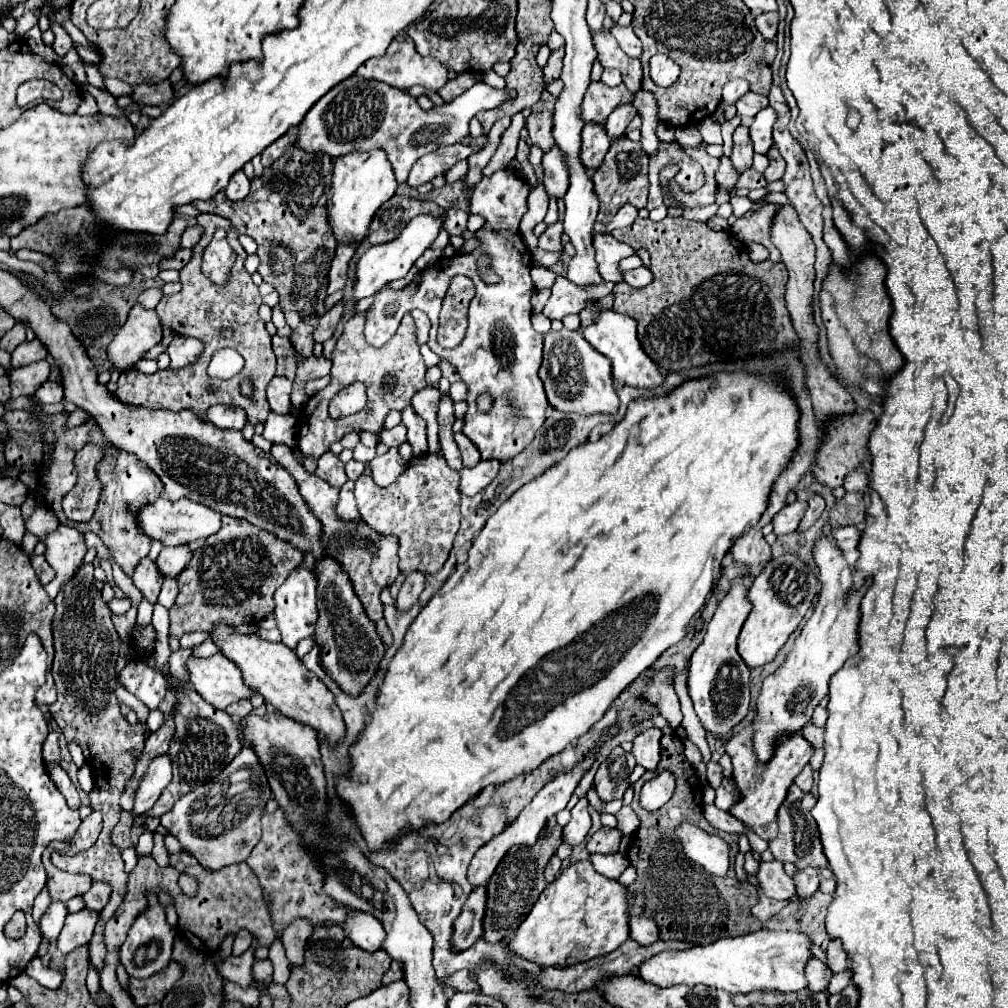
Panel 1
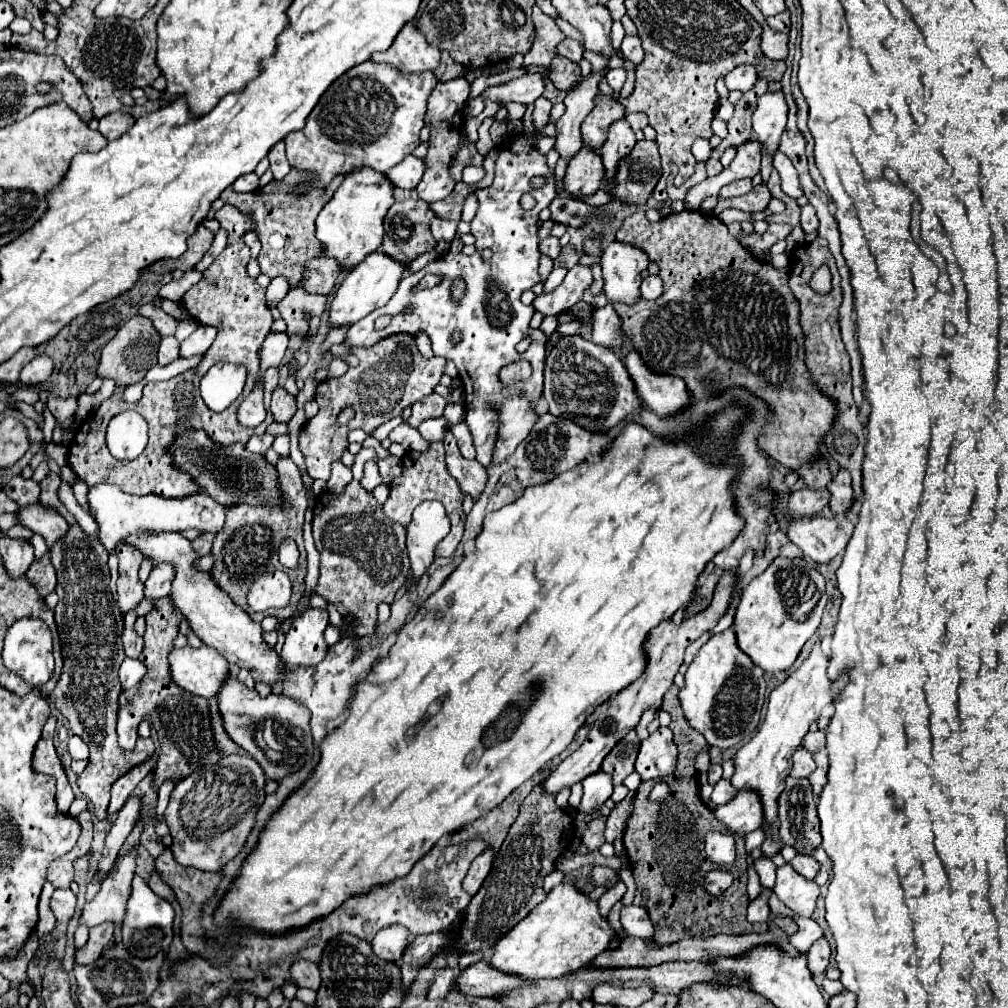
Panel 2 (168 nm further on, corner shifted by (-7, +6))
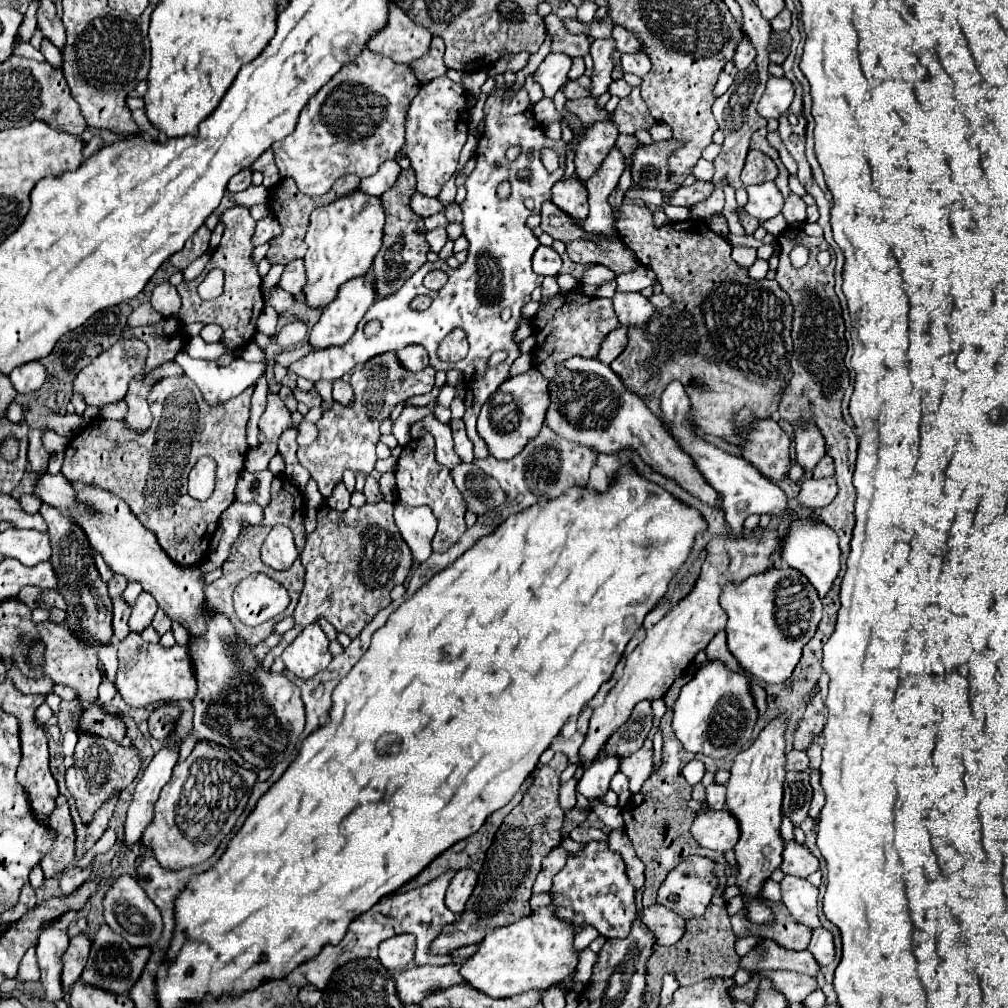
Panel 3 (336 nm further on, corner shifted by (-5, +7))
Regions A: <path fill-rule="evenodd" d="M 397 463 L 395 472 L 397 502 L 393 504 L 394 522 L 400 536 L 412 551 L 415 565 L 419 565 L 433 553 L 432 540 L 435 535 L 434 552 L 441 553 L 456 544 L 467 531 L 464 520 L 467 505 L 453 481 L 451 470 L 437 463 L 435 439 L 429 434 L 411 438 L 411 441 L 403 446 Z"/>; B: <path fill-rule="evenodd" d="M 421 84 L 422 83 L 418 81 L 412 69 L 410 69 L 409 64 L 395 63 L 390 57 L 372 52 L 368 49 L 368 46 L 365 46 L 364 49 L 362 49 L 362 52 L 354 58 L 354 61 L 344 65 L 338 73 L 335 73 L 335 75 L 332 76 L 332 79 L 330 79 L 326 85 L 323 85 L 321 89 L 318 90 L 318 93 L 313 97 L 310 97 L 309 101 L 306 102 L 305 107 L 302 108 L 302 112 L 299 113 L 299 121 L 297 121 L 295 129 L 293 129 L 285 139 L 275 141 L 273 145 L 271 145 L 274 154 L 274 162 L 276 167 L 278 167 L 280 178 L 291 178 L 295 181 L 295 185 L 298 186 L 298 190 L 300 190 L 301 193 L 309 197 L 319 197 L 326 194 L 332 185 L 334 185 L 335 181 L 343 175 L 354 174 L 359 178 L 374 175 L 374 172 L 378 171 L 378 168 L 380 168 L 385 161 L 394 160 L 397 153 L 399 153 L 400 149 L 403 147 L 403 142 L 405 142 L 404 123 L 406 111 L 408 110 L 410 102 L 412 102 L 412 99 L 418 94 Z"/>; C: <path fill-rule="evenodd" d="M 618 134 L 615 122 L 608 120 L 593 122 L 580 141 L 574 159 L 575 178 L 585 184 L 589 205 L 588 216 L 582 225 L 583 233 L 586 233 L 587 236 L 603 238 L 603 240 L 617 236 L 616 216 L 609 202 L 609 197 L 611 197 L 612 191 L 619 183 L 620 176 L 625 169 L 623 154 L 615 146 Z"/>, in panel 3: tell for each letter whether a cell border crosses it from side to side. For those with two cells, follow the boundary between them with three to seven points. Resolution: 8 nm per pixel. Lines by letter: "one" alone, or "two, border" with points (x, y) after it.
A: two, border (397, 502), (408, 506), (425, 505), (434, 515), (436, 521), (435, 534)
B: one
C: two, border (614, 145), (600, 167), (584, 183)

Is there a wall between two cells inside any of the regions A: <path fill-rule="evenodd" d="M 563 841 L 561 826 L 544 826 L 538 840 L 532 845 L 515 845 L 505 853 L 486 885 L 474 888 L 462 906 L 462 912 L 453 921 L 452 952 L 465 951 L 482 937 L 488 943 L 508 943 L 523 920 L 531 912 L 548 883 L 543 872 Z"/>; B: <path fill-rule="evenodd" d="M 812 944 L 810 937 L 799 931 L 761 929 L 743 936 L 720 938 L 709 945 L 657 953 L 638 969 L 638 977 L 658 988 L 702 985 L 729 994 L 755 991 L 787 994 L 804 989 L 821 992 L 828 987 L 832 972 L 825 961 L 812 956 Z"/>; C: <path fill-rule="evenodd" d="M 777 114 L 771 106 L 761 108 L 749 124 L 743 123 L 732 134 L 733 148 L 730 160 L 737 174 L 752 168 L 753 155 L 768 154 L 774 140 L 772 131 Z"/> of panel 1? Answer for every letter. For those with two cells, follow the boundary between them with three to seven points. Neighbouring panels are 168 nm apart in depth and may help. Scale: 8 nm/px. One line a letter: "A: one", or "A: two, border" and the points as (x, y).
A: two, border (486, 885), (484, 914), (481, 925), (482, 936)
B: two, border (811, 955), (804, 965), (804, 977), (808, 988)
C: two, border (748, 124), (748, 135), (754, 152)

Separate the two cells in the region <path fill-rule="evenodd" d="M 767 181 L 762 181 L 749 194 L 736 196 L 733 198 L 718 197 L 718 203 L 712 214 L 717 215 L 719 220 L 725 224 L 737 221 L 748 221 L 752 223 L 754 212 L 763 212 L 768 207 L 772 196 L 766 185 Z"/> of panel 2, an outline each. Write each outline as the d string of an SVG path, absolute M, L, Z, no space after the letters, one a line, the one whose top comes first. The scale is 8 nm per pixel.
M762 181L749 194L736 196L733 198L718 197L718 203L712 214L720 214L723 210L734 208L743 212L754 213L763 212L768 207L772 196L766 185L767 181Z
M734 208L723 210L720 214L717 214L717 217L727 225L734 221L741 222L744 220L750 223L754 221L752 213L743 212Z

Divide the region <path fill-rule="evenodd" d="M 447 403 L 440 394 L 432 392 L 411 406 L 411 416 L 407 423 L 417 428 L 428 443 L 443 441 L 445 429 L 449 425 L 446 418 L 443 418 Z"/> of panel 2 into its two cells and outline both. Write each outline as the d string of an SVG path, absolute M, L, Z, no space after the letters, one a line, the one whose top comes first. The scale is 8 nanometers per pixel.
M432 392L423 400L419 400L411 406L411 416L407 423L417 428L423 420L443 417L447 400L440 394Z
M440 417L435 419L423 420L417 429L422 438L425 438L428 443L443 441L445 436L445 429L447 429L446 418Z

